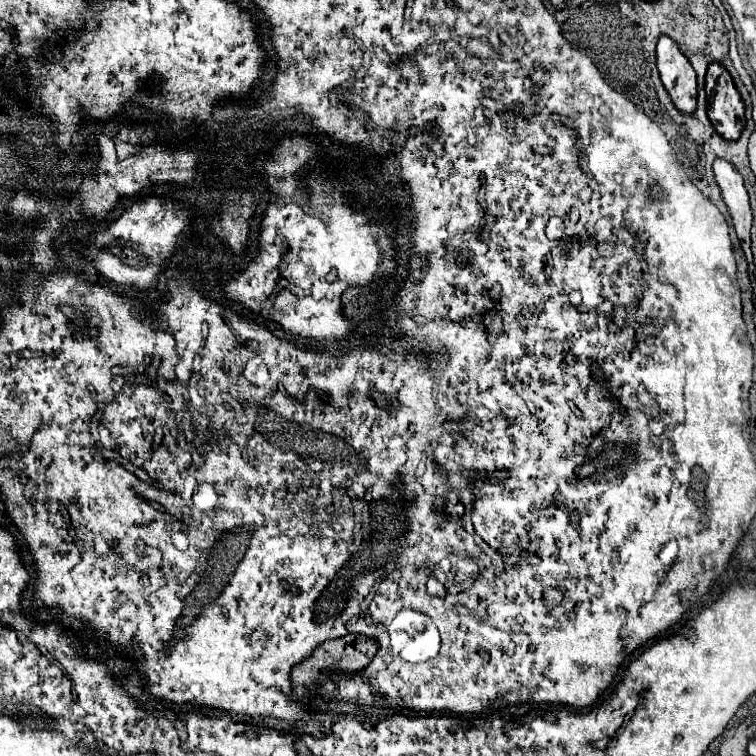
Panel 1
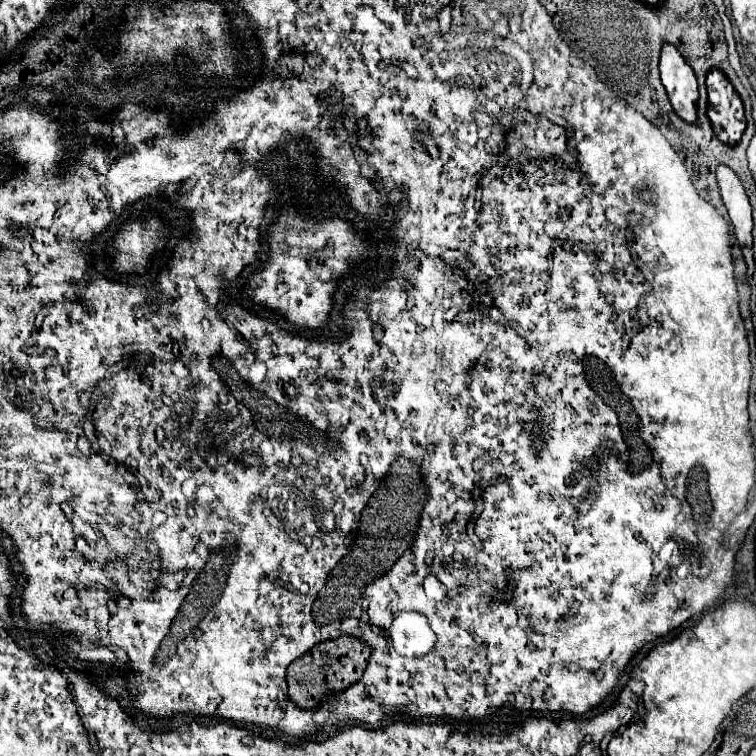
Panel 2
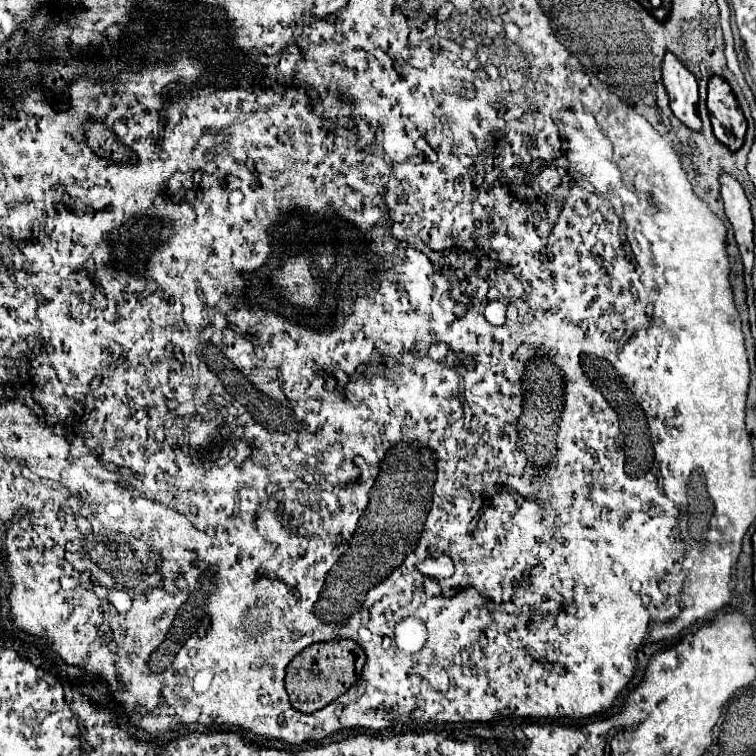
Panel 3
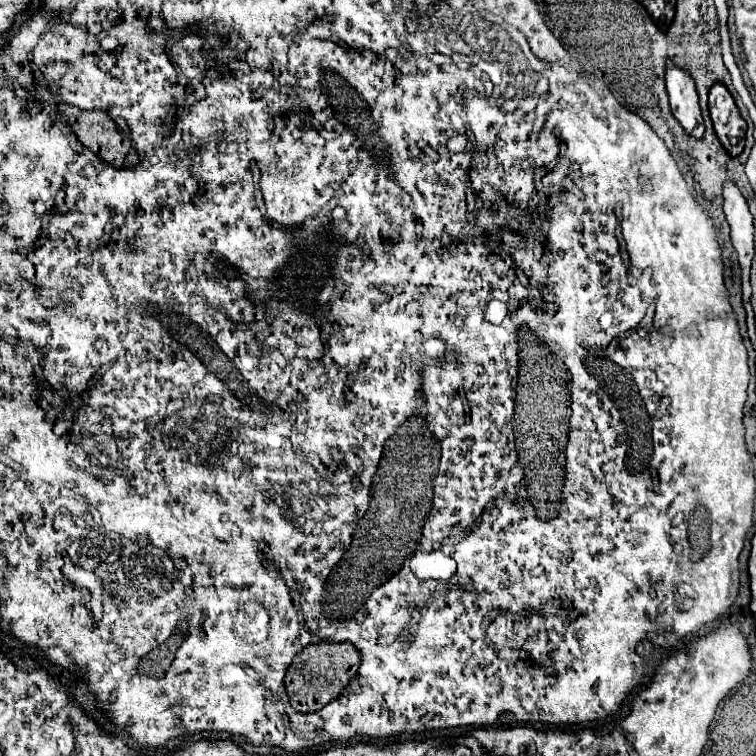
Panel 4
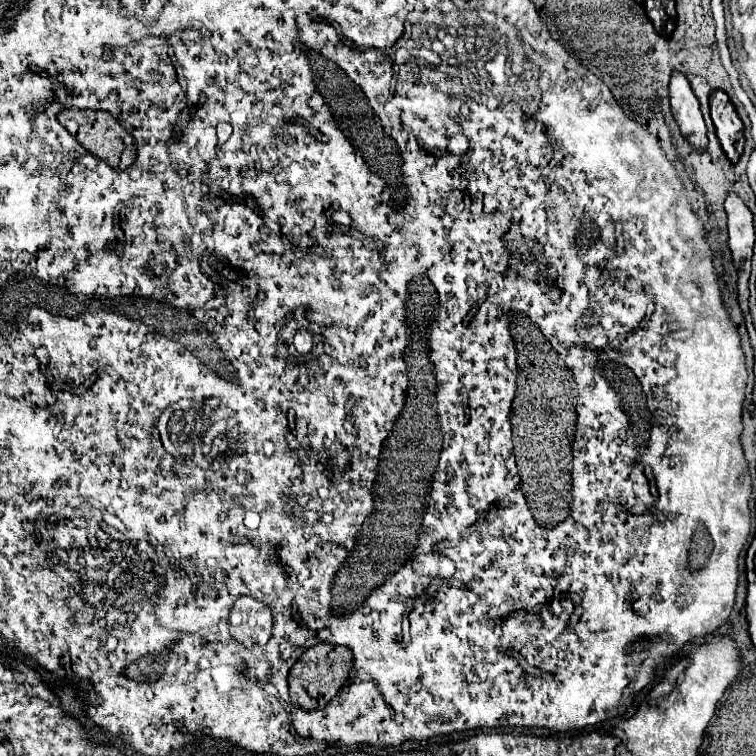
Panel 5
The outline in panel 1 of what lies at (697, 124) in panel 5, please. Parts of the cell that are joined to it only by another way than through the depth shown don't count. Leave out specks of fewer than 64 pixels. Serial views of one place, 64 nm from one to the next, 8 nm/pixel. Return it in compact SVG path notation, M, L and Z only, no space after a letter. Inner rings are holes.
M668 36L658 38L656 58L660 80L666 86L672 102L680 112L692 114L696 110L696 72L692 64Z

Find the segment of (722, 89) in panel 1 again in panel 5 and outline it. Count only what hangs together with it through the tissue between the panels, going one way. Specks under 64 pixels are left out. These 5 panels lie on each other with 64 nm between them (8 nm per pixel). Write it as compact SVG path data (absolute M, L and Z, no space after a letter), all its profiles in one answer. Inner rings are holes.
M716 90L710 96L710 114L716 126L716 136L730 162L736 162L744 148L744 124L724 90Z

